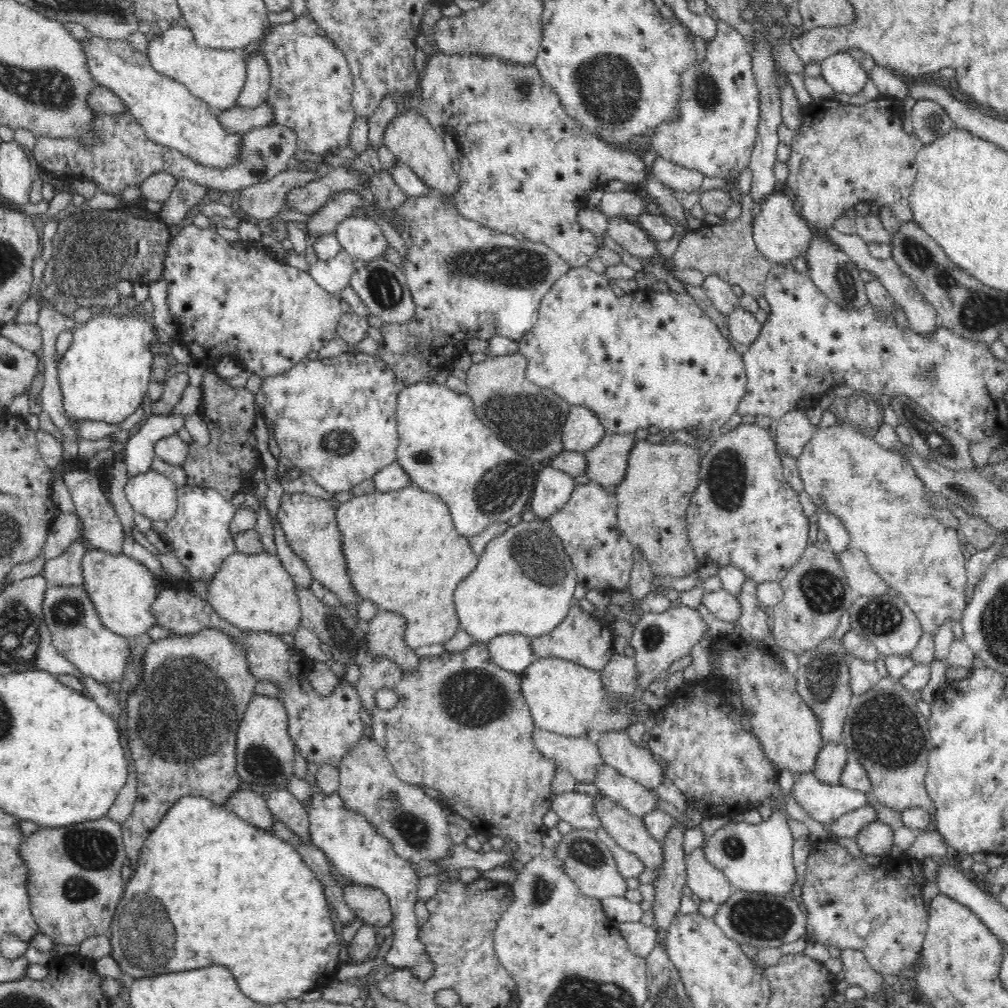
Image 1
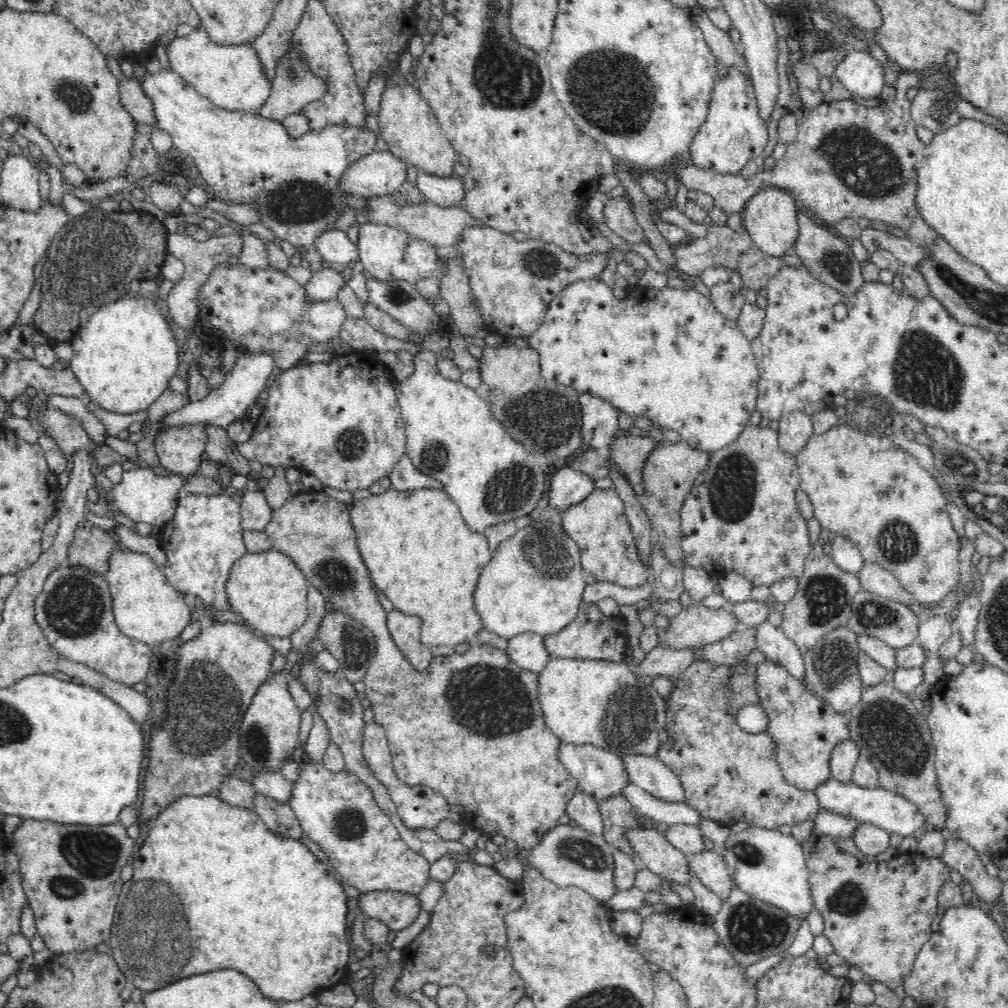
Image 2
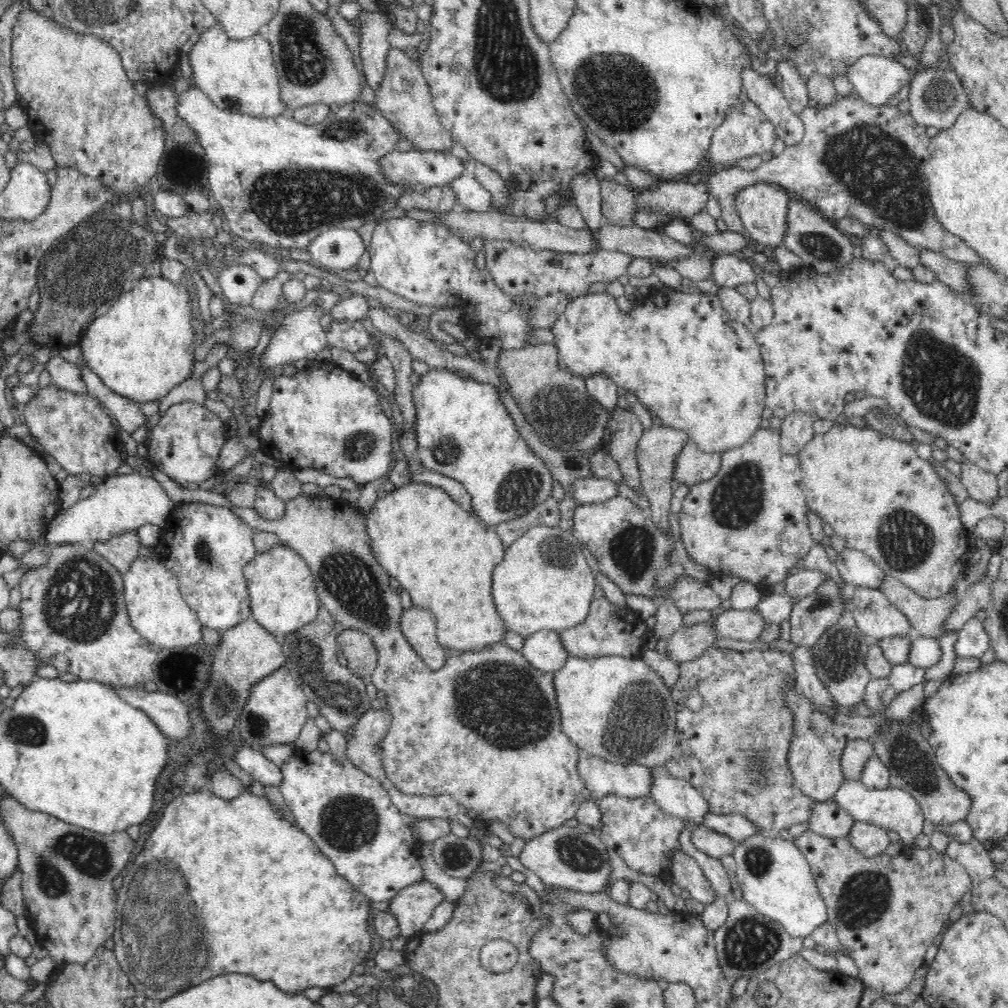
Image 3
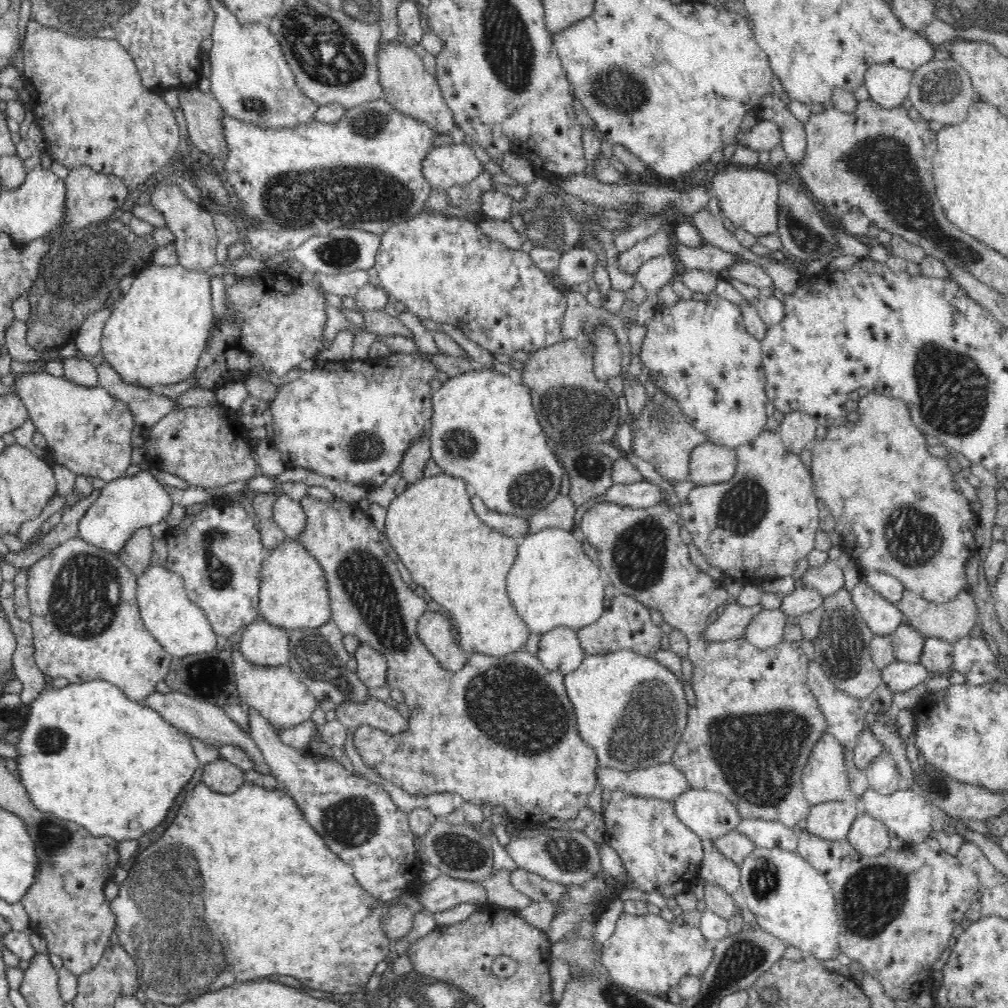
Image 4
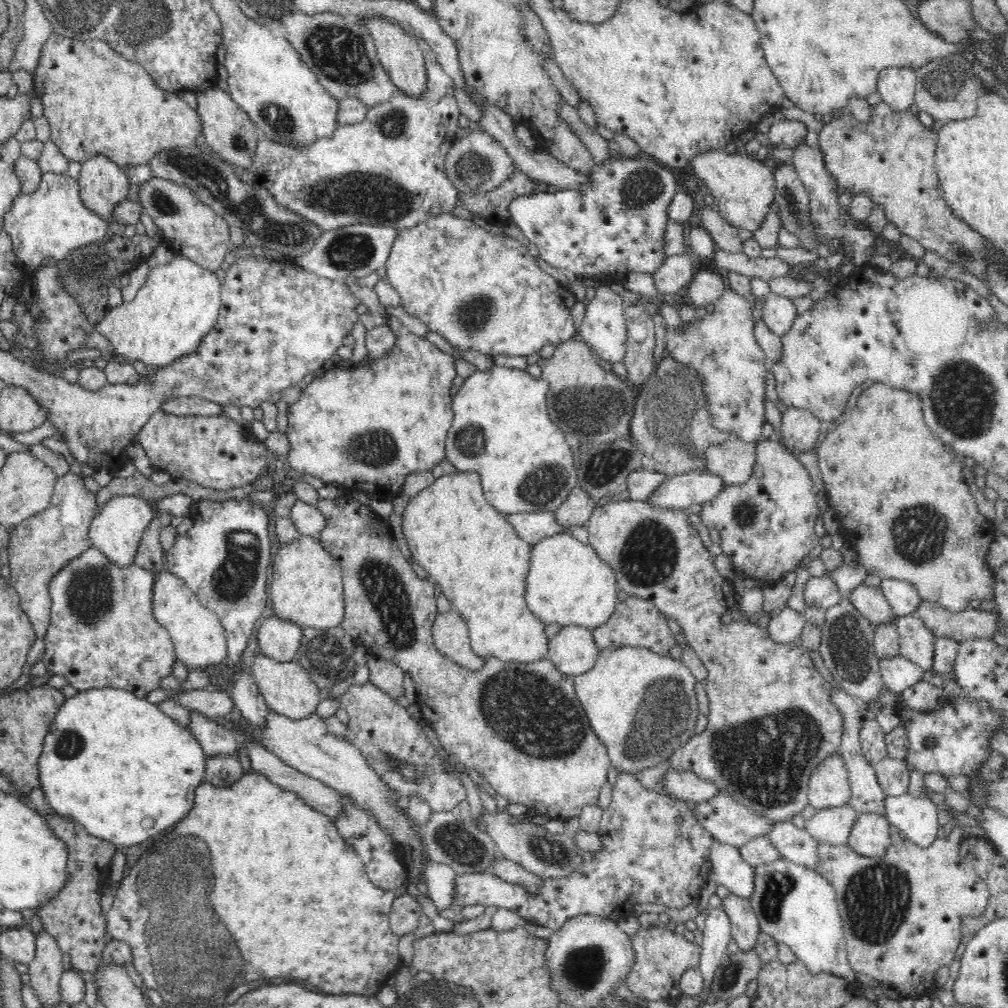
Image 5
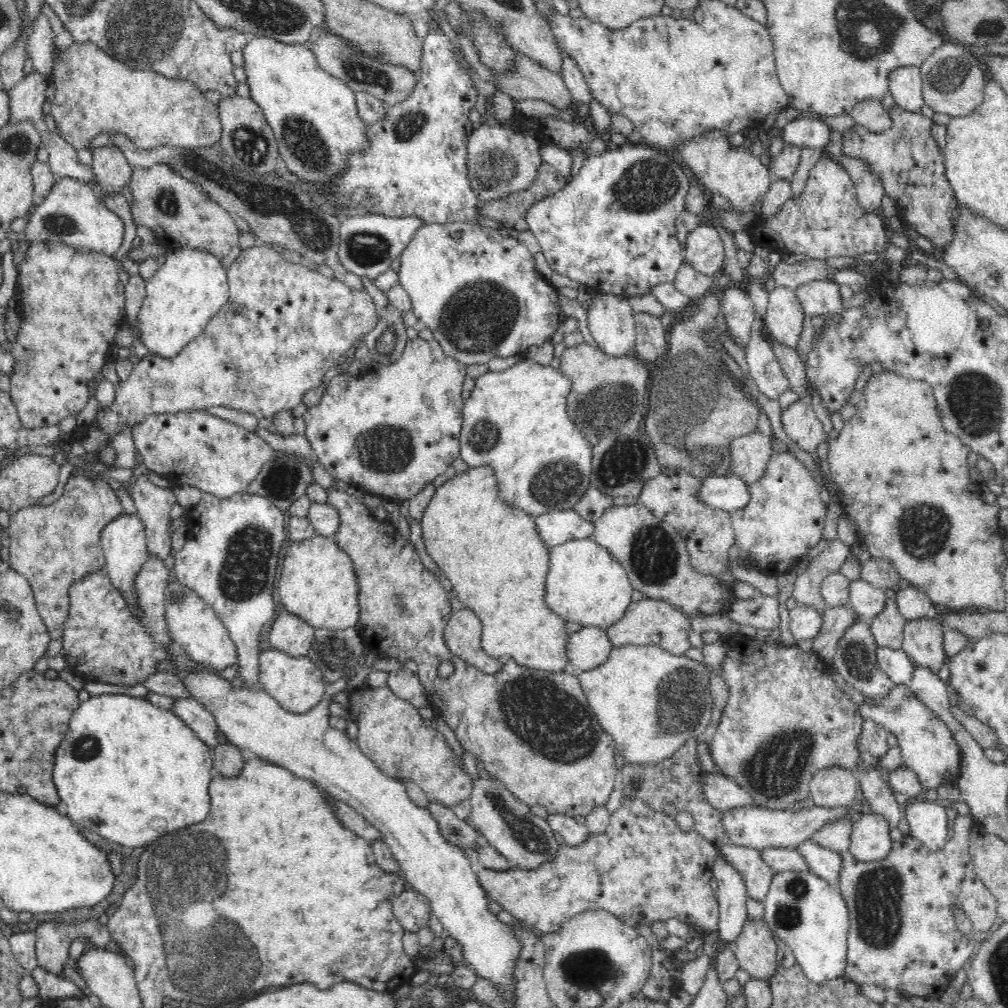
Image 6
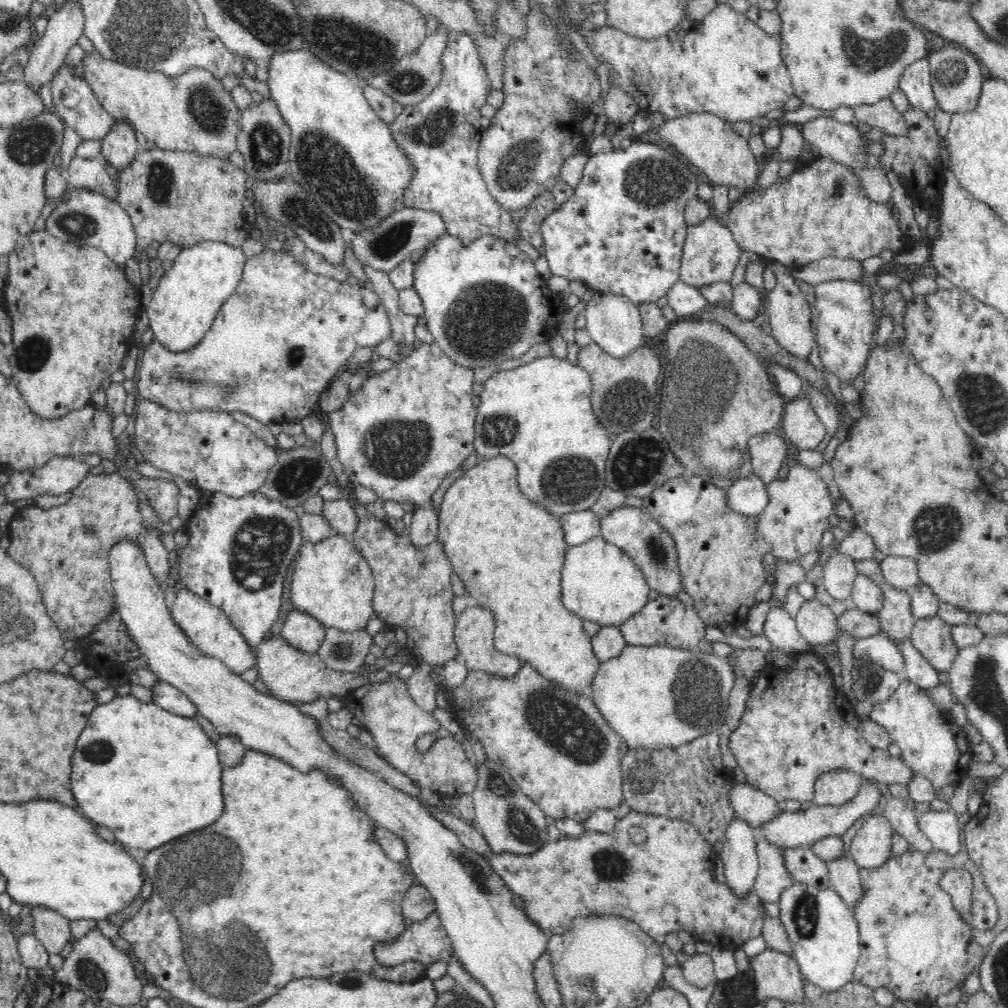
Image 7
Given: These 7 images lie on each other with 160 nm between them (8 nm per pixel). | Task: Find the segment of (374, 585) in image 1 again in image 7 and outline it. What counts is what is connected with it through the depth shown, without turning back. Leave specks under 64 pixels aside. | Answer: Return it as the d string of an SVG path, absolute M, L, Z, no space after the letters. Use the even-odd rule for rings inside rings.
M504 456L481 459L474 468L464 471L444 492L435 540L449 566L464 583L471 603L492 610L493 648L505 655L516 655L527 666L563 688L590 696L589 684L601 662L592 651L591 637L584 631L583 620L561 606L560 570L564 552L569 548L561 518L530 503L517 490L516 476L515 465Z

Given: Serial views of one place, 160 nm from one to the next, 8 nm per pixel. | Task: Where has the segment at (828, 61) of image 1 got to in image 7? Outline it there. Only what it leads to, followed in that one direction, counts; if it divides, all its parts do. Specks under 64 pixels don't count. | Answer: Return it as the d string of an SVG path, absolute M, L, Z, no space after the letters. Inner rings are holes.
M927 58L918 59L908 65L901 73L898 87L904 91L912 108L927 113L939 109L932 82L930 81L930 61Z

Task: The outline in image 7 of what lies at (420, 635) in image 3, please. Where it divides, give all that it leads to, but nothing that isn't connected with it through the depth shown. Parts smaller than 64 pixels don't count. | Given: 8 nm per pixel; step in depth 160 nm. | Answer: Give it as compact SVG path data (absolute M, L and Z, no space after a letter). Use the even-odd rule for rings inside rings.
M471 603L456 616L453 638L458 652L462 655L467 668L479 668L496 676L512 676L520 668L522 660L516 658L516 655L505 655L493 648L493 628L492 610Z

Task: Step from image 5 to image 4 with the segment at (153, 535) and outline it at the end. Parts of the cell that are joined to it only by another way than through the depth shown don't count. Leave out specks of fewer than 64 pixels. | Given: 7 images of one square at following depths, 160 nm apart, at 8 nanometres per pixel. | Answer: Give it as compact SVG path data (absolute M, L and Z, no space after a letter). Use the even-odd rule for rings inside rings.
M142 527L134 538L125 541L124 548L117 553L120 560L137 578L155 562L155 556L152 553L154 540L149 527Z

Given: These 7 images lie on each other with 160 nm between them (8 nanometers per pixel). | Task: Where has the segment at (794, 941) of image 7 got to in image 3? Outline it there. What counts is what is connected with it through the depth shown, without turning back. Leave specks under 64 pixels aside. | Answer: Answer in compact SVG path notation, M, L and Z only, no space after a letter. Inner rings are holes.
M757 833L737 843L732 856L736 862L738 895L764 916L780 922L792 937L803 940L828 921L827 908L816 886L811 864L792 838Z

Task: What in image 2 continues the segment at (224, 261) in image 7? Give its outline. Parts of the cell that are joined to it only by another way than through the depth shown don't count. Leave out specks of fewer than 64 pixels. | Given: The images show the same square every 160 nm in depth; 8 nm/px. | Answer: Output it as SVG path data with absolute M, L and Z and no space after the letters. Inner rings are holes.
M155 295L148 299L133 296L116 300L92 313L86 324L76 331L70 342L73 352L68 368L81 386L86 400L100 405L106 411L134 413L152 406L162 392L169 389L168 382L178 370L178 344L167 316L156 302Z

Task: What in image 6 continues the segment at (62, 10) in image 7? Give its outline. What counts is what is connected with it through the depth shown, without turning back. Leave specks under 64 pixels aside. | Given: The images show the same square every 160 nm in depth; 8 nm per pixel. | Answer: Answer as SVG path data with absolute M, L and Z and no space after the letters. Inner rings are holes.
M34 70L18 82L16 87L6 89L11 107L8 123L28 121L41 125L47 90L43 75Z

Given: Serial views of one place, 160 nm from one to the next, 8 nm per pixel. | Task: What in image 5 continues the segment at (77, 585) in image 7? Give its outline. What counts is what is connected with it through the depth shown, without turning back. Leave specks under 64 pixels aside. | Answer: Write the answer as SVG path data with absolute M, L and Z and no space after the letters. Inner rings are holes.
M68 472L64 477L57 478L49 508L9 529L13 538L7 546L11 584L20 599L20 608L36 631L37 638L44 639L45 626L49 620L48 579L70 559L93 546L88 528L100 512L96 492L86 490L83 480Z

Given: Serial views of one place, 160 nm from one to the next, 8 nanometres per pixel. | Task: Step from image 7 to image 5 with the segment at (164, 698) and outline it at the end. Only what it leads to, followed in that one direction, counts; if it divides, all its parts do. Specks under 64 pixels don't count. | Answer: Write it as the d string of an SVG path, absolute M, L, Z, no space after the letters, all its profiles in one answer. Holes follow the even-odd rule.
M190 710L189 716L189 730L208 757L236 755L239 758L238 738L230 729L198 711Z

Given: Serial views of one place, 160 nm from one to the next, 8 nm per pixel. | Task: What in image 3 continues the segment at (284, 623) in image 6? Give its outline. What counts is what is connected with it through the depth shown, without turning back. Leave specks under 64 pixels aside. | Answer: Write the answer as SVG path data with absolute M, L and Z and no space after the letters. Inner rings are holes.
M254 618L220 632L221 643L217 649L209 650L209 679L198 694L198 705L210 716L212 728L220 736L228 736L230 728L238 724L243 706L248 700L251 686L266 678L285 664L282 641L261 627Z

